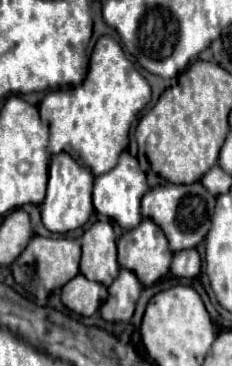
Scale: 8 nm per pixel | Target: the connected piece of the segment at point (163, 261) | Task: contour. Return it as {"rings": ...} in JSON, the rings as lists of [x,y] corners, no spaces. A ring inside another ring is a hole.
{"rings":[[[146,218],[136,230],[122,234],[118,240],[118,260],[120,266],[132,270],[144,286],[152,286],[168,274],[172,252],[164,232]]]}

